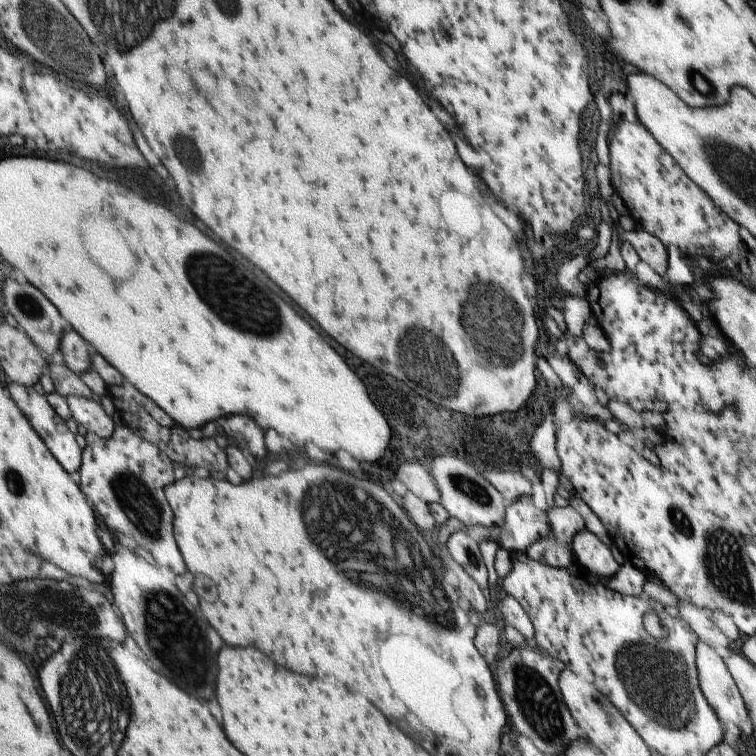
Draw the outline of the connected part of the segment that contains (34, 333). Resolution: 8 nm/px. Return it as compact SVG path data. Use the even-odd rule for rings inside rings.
M16 280L6 282L6 306L11 314L18 320L20 326L24 327L28 334L34 339L34 342L41 347L41 350L46 352L50 358L62 350L64 332L64 316L58 312L58 308L34 286L34 284L20 284Z

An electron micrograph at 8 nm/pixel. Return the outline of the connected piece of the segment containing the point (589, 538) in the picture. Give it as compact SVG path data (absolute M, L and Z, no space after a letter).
M586 528L574 535L571 546L578 564L591 571L592 575L608 579L621 569L606 544L602 544L598 537Z

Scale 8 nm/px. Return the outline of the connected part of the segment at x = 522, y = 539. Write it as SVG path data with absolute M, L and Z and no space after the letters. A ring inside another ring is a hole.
M531 495L521 496L517 501L508 505L505 511L505 524L498 529L501 548L508 552L526 550L533 542L543 539L551 532L547 512L534 505Z

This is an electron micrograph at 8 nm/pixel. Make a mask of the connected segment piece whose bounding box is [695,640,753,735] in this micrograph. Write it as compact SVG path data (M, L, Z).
M698 641L695 652L695 661L697 664L698 680L701 691L720 722L736 724L744 734L752 735L752 724L750 724L751 718L749 717L743 696L740 694L739 688L736 686L730 671L724 664L724 656L725 654L716 652L705 642Z

